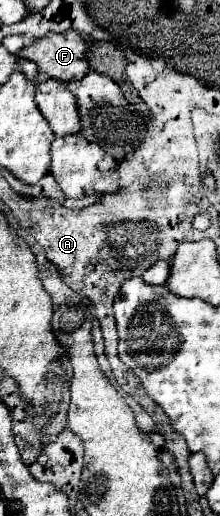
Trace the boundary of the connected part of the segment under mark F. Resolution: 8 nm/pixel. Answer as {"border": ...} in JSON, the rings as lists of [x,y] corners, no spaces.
{"border":[[[66,31],[60,35],[52,33],[42,39],[36,39],[30,47],[24,47],[18,55],[34,61],[38,65],[38,71],[46,73],[46,77],[68,83],[70,79],[82,79],[82,75],[86,75],[86,71],[90,71],[90,61],[86,57],[88,47],[90,47],[90,41],[84,35],[78,35],[76,31]]]}

